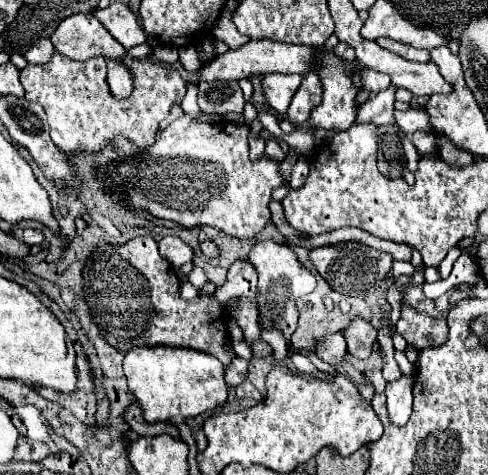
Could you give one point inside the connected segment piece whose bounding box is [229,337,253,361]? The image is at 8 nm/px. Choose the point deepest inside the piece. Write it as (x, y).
(240, 347)

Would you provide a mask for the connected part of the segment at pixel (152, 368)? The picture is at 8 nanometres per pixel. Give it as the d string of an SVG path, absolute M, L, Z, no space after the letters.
M135 346L125 354L123 360L125 378L129 390L141 404L147 422L169 422L173 418L193 418L207 410L221 406L227 400L225 366L193 348L171 348L171 346Z

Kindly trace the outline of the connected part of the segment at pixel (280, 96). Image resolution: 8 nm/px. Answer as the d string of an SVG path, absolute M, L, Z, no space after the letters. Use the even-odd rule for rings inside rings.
M265 74L261 76L263 96L271 108L275 108L277 112L287 112L287 106L301 82L303 76L299 74Z

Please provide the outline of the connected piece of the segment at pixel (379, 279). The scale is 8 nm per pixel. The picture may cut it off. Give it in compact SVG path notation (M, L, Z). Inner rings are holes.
M341 242L341 244L315 248L311 250L311 260L317 266L317 272L327 280L327 284L343 296L369 294L369 292L381 290L381 284L387 278L391 270L391 262L393 262L391 254L379 252L359 242Z

